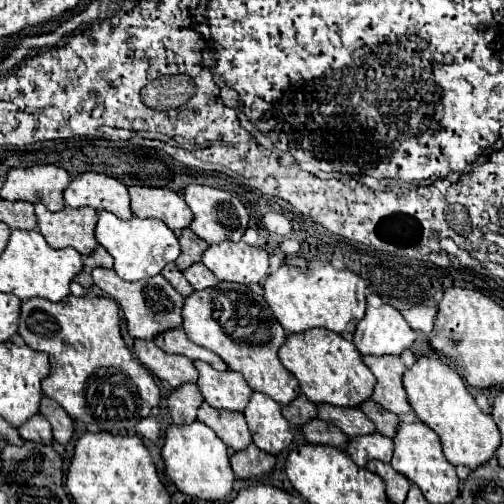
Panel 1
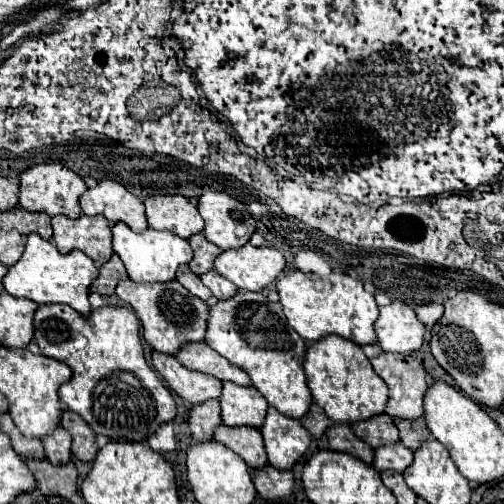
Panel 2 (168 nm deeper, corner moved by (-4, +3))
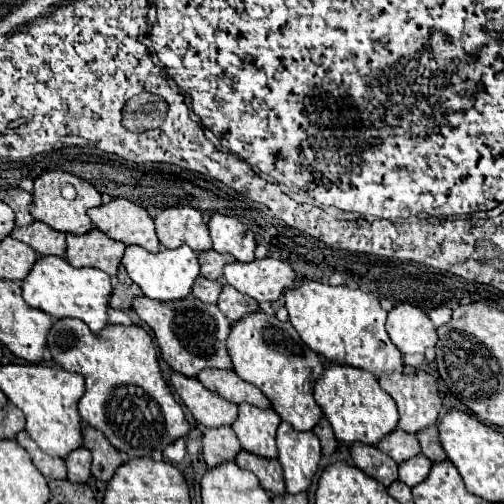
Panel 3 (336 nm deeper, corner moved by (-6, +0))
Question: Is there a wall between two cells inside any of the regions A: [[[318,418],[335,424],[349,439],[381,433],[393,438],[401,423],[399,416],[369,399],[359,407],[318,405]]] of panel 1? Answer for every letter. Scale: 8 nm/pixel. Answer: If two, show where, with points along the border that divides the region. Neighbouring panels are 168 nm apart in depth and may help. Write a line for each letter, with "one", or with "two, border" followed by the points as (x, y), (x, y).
A: two, border (359, 407), (375, 425), (378, 432)

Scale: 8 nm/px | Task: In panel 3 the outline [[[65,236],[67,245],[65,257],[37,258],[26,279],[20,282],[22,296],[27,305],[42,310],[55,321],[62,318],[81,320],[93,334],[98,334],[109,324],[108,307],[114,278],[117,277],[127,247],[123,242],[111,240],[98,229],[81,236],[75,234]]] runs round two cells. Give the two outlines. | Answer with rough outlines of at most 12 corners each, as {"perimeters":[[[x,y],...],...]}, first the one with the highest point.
{"perimeters":[[[94,229],[65,234],[66,261],[116,278],[126,245]],[[41,256],[20,283],[55,321],[109,324],[114,278]]]}

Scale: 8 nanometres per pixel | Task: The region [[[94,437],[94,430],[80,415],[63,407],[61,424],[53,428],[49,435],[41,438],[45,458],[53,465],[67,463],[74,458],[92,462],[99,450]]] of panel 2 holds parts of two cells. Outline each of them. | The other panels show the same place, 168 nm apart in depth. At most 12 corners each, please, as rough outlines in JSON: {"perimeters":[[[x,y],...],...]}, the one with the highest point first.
{"perimeters":[[[63,407],[73,458],[92,462],[99,447],[86,421]],[[57,425],[41,438],[45,458],[53,465],[74,459],[72,437]]]}

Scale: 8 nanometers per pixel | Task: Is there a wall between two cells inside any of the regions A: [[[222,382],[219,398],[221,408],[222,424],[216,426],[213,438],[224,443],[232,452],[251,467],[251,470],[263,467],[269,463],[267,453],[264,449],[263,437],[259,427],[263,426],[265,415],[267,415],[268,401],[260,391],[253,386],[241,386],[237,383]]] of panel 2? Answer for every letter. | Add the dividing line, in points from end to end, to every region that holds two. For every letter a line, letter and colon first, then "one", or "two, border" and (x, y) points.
A: two, border (222, 422), (229, 426), (249, 425), (258, 428)

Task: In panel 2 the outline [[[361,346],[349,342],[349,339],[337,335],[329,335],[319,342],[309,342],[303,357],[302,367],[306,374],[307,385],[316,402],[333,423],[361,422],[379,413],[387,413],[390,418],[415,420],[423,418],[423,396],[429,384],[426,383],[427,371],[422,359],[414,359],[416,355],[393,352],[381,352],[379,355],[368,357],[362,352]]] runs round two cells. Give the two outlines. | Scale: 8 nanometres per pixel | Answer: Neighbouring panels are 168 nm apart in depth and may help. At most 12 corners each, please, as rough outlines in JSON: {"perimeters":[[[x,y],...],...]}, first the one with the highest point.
{"perimeters":[[[307,344],[313,402],[333,423],[386,412],[388,387],[360,347]],[[416,355],[370,359],[389,394],[390,418],[423,418],[429,384]]]}

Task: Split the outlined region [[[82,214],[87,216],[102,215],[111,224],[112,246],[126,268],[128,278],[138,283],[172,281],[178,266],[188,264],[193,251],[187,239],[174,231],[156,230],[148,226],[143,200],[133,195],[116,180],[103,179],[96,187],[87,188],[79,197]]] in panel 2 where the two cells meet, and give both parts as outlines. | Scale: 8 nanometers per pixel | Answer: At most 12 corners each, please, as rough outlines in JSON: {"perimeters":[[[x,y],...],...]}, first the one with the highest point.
{"perimeters":[[[103,179],[79,197],[82,214],[148,227],[143,200]],[[111,224],[112,246],[138,283],[172,281],[193,251],[174,231]]]}

